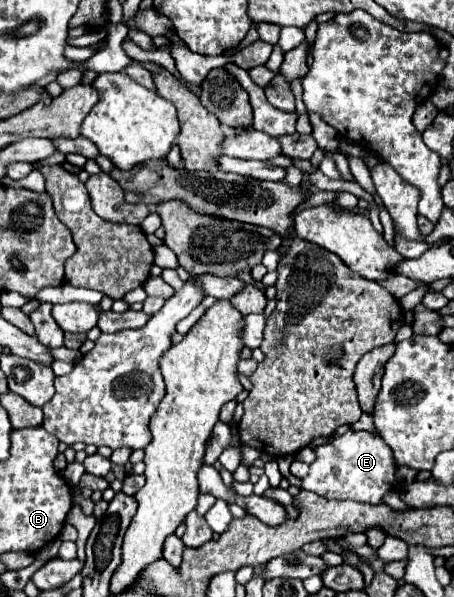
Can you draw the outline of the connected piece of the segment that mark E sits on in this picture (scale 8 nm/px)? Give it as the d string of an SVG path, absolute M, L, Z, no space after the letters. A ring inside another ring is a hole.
M347 431L331 439L331 443L315 449L317 459L309 465L307 477L301 479L305 491L313 491L325 499L351 499L361 503L381 503L383 495L397 489L395 457L383 439L369 431Z

